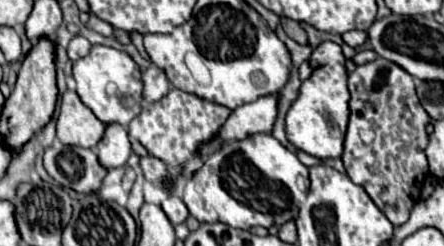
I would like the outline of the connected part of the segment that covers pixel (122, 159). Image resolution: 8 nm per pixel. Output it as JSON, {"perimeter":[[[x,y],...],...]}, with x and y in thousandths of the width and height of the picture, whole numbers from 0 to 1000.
{"perimeter":[[[255,500],[236,524],[232,565],[218,581],[218,638],[236,687],[277,679],[295,630],[295,581],[282,516]]]}

